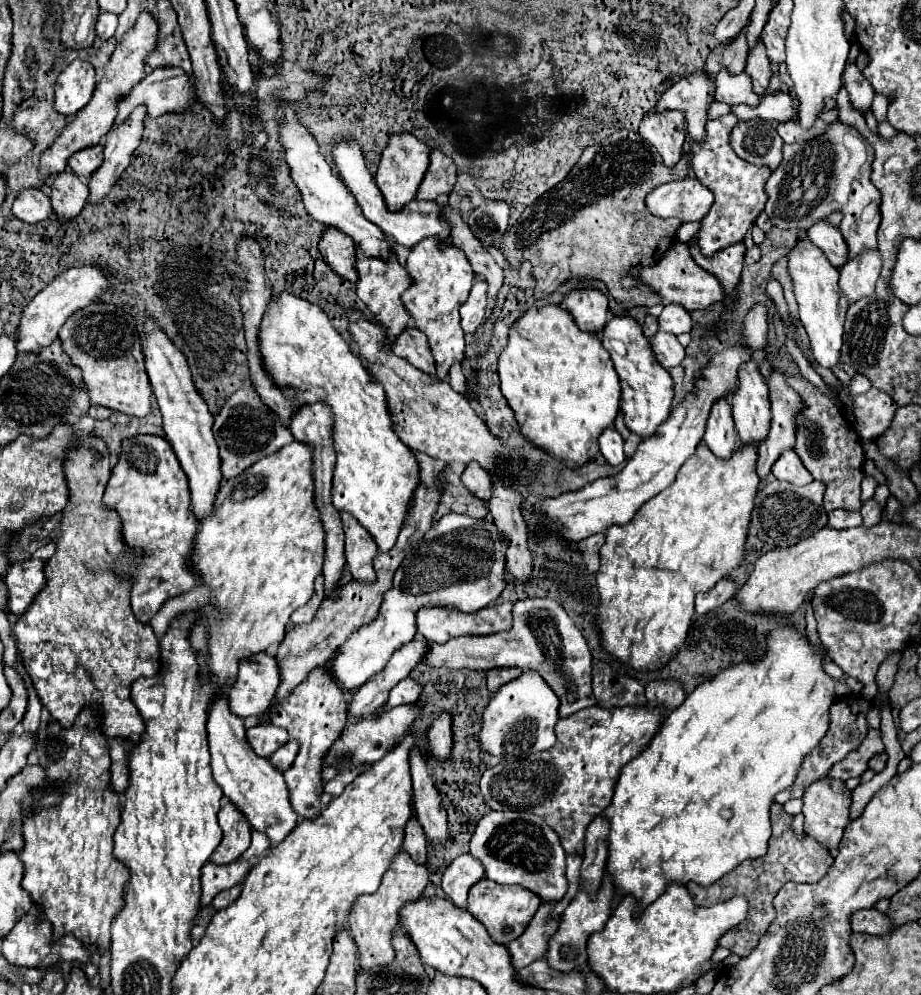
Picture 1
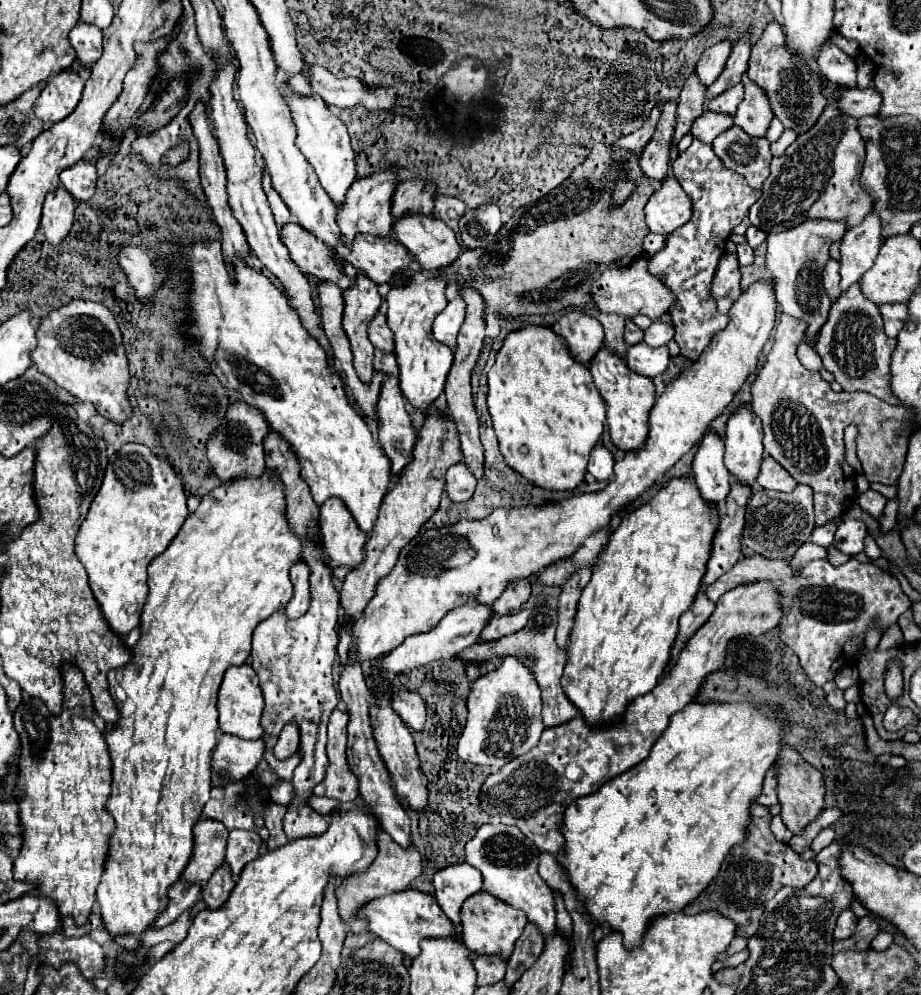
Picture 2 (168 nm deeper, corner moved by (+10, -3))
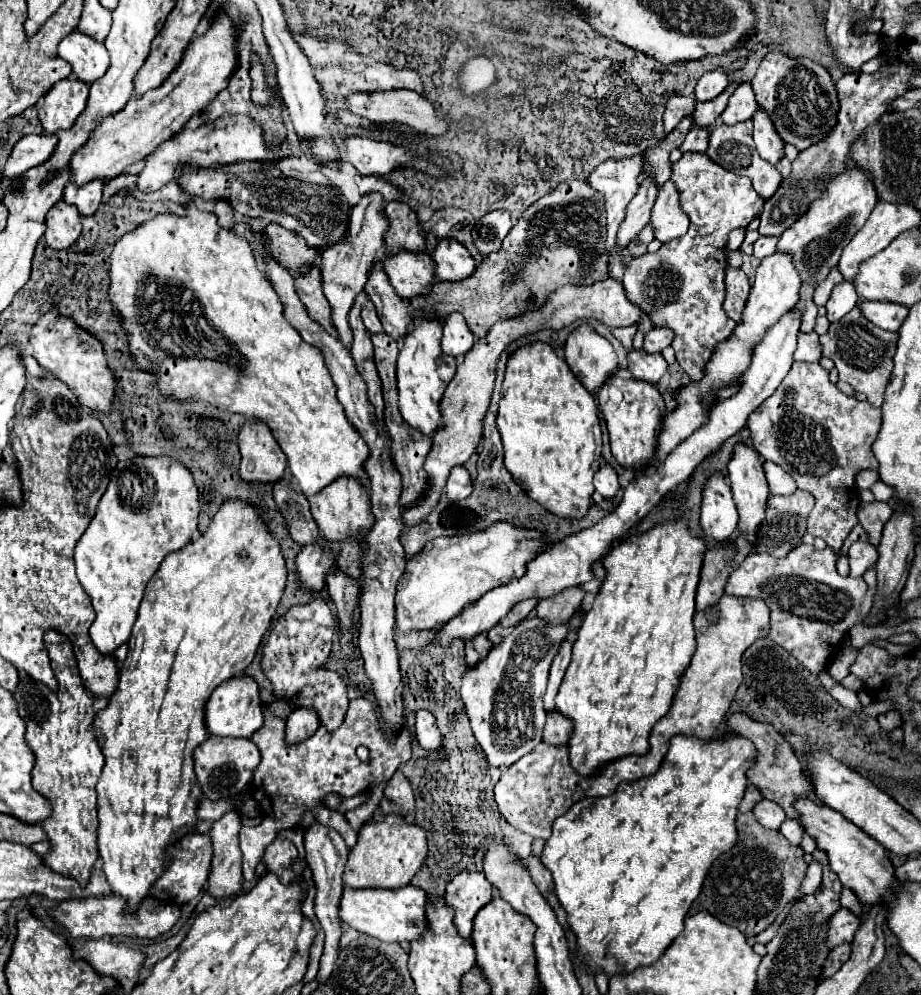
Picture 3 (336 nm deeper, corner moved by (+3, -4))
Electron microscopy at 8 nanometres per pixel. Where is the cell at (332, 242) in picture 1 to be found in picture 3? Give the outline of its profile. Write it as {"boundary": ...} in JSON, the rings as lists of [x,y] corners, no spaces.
{"boundary":[[[270,223],[262,231],[272,255],[294,273],[306,271],[306,263],[314,263],[320,255],[320,251],[314,251],[314,247],[306,247],[306,241],[300,235],[294,235],[278,223]]]}

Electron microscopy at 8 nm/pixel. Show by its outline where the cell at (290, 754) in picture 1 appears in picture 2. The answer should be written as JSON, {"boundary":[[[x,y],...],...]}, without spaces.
{"boundary":[[[289,722],[283,726],[279,738],[277,738],[277,744],[273,748],[273,754],[283,760],[283,758],[289,758],[291,754],[295,754],[299,750],[299,728],[295,722]]]}

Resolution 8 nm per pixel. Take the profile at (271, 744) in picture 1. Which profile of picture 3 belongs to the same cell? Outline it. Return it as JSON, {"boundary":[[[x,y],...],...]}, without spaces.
{"boundary":[[[208,737],[196,751],[194,751],[194,763],[196,763],[196,775],[202,785],[202,793],[208,799],[226,799],[240,795],[248,789],[250,779],[254,777],[254,767],[258,767],[260,751],[250,743],[250,739],[218,739]]]}

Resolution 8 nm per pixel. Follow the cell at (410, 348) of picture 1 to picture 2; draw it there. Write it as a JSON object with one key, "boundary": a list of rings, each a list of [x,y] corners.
{"boundary":[[[381,312],[375,314],[373,320],[369,322],[369,340],[379,350],[393,352],[393,348],[395,348],[395,342],[391,338],[391,330],[387,326],[387,318]]]}

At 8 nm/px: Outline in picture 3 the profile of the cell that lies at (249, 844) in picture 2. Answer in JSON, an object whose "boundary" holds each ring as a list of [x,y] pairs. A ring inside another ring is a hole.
{"boundary":[[[352,699],[350,707],[346,711],[344,723],[338,727],[338,731],[328,733],[324,727],[318,727],[318,731],[298,745],[286,745],[284,741],[284,719],[276,719],[264,709],[264,727],[258,729],[252,735],[252,741],[258,745],[262,753],[262,761],[254,771],[254,783],[252,783],[252,797],[261,806],[264,806],[264,819],[258,827],[242,827],[240,829],[240,849],[242,849],[242,869],[244,879],[252,881],[256,877],[256,867],[264,857],[266,847],[274,841],[278,829],[290,829],[296,827],[300,817],[306,811],[316,813],[318,821],[326,827],[336,829],[348,847],[354,847],[358,833],[348,825],[342,813],[334,813],[328,807],[320,803],[320,799],[332,791],[344,795],[344,797],[356,797],[370,791],[374,785],[386,783],[392,773],[398,769],[400,763],[410,759],[410,731],[404,727],[394,739],[386,739],[384,731],[378,725],[378,717],[374,711],[374,705],[368,699]],[[366,745],[370,749],[370,761],[360,761],[356,757],[356,747]]]}

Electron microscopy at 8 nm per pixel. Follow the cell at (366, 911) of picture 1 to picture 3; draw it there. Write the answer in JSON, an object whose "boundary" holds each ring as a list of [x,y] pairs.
{"boundary":[[[386,815],[384,821],[370,819],[358,831],[358,843],[352,847],[346,869],[344,885],[352,889],[400,889],[406,887],[428,855],[426,835],[418,825],[408,825],[400,815]]]}

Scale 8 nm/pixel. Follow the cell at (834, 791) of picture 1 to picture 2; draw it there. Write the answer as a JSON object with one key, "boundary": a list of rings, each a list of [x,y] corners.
{"boundary":[[[787,744],[781,746],[775,766],[777,766],[775,778],[777,778],[777,798],[781,804],[781,818],[793,834],[799,834],[823,810],[823,804],[825,804],[823,776],[819,774],[819,770],[815,770],[811,764],[807,764],[795,748],[791,748]]]}

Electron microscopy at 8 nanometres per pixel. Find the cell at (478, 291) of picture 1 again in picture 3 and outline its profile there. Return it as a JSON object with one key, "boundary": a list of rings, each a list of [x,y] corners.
{"boundary":[[[454,313],[444,319],[444,335],[442,335],[442,351],[446,355],[458,357],[472,349],[474,335],[470,335],[470,327],[466,327],[466,321],[462,315]]]}

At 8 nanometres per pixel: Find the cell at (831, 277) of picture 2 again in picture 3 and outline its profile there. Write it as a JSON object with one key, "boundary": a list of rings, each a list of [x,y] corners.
{"boundary":[[[842,281],[838,285],[834,285],[832,293],[830,293],[830,299],[826,303],[826,317],[834,323],[834,321],[840,321],[854,305],[858,303],[858,295],[856,295],[856,289],[850,281]]]}

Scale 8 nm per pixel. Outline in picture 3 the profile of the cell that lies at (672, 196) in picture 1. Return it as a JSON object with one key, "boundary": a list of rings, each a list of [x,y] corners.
{"boundary":[[[666,181],[660,185],[658,199],[652,207],[652,227],[654,227],[654,237],[660,243],[678,239],[686,233],[688,229],[688,215],[682,211],[682,205],[678,201],[678,189],[674,183]]]}

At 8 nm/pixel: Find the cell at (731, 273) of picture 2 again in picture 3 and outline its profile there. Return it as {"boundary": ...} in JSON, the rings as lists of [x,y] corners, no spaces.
{"boundary":[[[728,267],[726,269],[726,301],[724,301],[724,311],[736,323],[740,323],[740,319],[742,319],[742,309],[744,309],[748,291],[750,291],[750,283],[748,283],[746,273],[742,269],[738,269],[738,267]]]}

